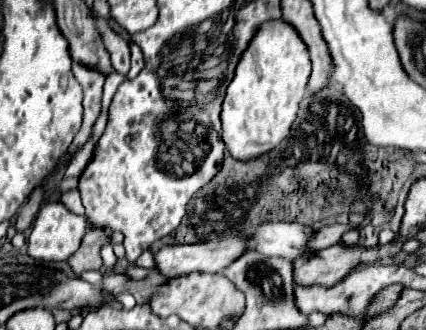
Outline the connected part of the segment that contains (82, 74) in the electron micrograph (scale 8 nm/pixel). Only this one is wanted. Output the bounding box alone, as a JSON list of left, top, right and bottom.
[64,63,105,159]

